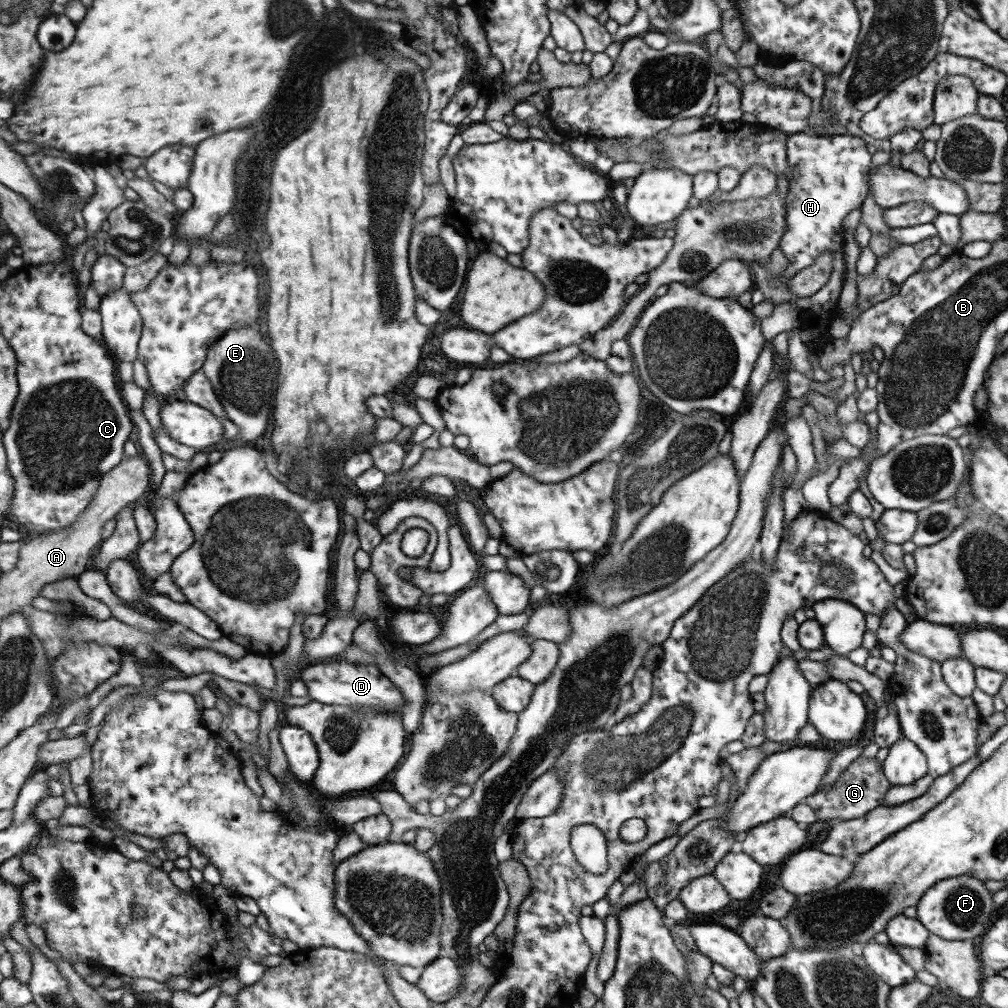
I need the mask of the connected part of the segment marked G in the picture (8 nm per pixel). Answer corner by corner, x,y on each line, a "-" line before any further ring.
861,754
849,764
840,778
833,782
831,788
815,792
813,795
805,797
802,801
809,806
815,814
816,820
833,820
838,818
841,821
861,818
873,808
879,807
883,801
883,795
889,790
889,782
885,780
881,772
882,764
877,762
875,757
865,758

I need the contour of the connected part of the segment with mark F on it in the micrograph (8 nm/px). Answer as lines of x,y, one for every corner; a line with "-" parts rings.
971,875
937,881
927,888
916,902
916,920
929,934
937,935
943,940
965,940
981,936
993,910
992,893
987,891
983,883

